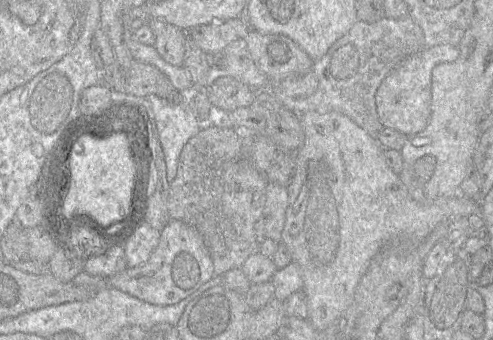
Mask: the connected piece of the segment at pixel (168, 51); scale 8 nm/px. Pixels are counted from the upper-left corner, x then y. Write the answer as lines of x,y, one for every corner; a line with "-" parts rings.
158,19
148,23
155,35
157,52
169,64
183,66
185,55
185,31

